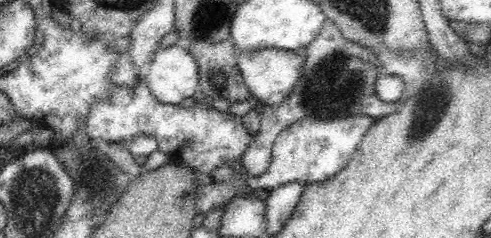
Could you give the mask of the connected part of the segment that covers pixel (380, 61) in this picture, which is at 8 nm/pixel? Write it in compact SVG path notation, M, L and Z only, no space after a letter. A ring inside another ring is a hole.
M325 19L318 36L306 48L306 62L300 81L286 102L278 106L265 106L261 114L260 131L253 136L250 147L244 152L240 163L234 168L234 177L226 182L215 182L198 186L196 193L196 212L206 214L212 208L228 204L240 189L246 188L246 178L259 177L266 173L272 159L275 139L282 130L290 128L296 122L306 118L328 119L336 116L366 114L374 120L382 119L398 110L408 98L418 94L421 86L430 80L439 57L430 48L418 52L396 52L387 46L362 46L342 36L341 30L331 20ZM394 75L404 81L404 92L400 101L386 103L380 100L376 92L377 79L380 76Z

